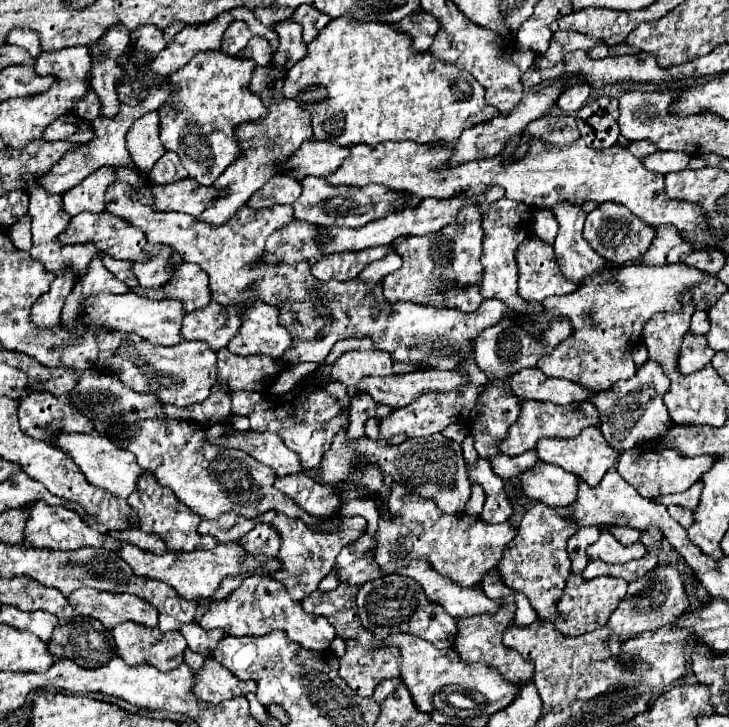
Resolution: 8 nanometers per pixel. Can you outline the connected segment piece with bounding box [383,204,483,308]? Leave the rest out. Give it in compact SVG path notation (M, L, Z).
M467 204L459 220L451 226L445 226L443 230L427 236L401 236L393 242L395 252L403 258L403 266L395 272L391 272L383 280L383 294L387 302L395 304L401 300L417 302L425 306L445 308L445 292L437 288L439 280L451 280L455 288L467 288L467 286L479 286L483 278L483 266L481 266L481 218L477 206Z

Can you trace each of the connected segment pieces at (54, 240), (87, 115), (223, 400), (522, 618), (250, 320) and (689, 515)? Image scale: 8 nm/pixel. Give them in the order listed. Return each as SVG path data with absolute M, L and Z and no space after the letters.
M37 178L27 180L27 190L29 190L29 214L33 218L31 232L33 232L33 248L29 254L39 260L45 270L51 274L61 274L63 270L75 270L77 278L87 274L87 268L93 258L101 256L99 250L95 248L93 242L83 242L83 244L59 244L59 234L63 234L65 226L69 224L71 216L63 210L63 196L61 194L47 194L41 186L37 186Z
M91 88L87 90L87 98L83 98L83 102L75 102L73 114L79 116L79 118L83 118L83 120L89 120L89 122L93 122L95 118L101 118L103 116L101 102L99 102L97 94L93 94Z
M219 390L211 394L205 402L187 406L187 408L163 404L163 412L169 418L185 418L185 420L197 420L203 424L217 424L221 418L231 414L231 394L227 390Z
M514 592L515 598L517 598L517 612L515 612L515 626L531 626L533 622L537 622L539 618L535 616L533 612L533 606L529 604L529 600L519 594L519 592Z
M255 302L243 316L239 334L229 342L233 354L261 354L281 358L291 348L291 336L279 324L279 310L265 302Z
M669 506L667 510L669 510L671 518L675 518L685 530L691 526L691 522L693 522L693 512L691 512L691 510L685 510L685 508L681 508L681 506Z

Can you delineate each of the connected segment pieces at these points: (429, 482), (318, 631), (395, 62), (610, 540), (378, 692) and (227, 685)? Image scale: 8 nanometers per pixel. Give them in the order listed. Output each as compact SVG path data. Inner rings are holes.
M347 426L333 438L329 452L323 458L323 464L313 470L313 478L321 484L333 484L337 480L351 480L353 474L359 474L361 466L377 466L383 476L391 476L395 482L403 484L405 490L433 500L443 512L459 514L465 508L465 502L471 496L471 484L467 480L467 462L461 452L461 444L445 438L443 434L433 434L431 438L405 440L399 446L377 446L371 438L347 438Z
M249 576L243 580L239 590L231 594L231 598L223 602L209 602L207 614L203 614L199 626L205 630L221 628L229 636L263 636L271 630L285 630L291 640L309 650L327 650L335 638L335 630L327 618L303 612L299 602L289 598L285 586L267 576Z
M343 16L339 20L331 20L325 30L319 34L319 38L315 38L311 42L311 46L307 46L307 58L301 58L285 76L283 80L283 96L291 98L295 102L299 102L299 106L303 106L309 114L311 114L311 126L315 130L315 138L317 140L327 140L327 142L335 142L337 146L351 146L351 144L367 144L371 148L375 148L377 144L383 142L403 142L403 140L413 140L417 144L453 144L461 132L469 126L475 124L483 124L489 122L493 116L497 116L497 110L489 110L489 114L483 114L483 110L487 108L487 102L483 98L483 86L477 84L477 80L467 74L465 70L459 70L457 66L449 66L441 60L435 60L429 52L413 52L411 50L411 40L407 34L397 32L395 28L383 24L383 22L367 22L367 24L359 24L349 16Z
M601 528L599 540L587 548L589 560L603 560L607 564L627 564L627 562L643 558L645 554L647 554L647 548L641 542L635 542L625 548L605 528Z
M389 678L389 680L379 682L379 688L375 688L375 694L373 694L375 702L383 704L383 700L395 690L395 686L399 686L399 682L401 682L401 678Z
M215 658L205 660L205 668L195 674L195 694L211 704L245 696L255 692L255 682L235 678L227 668L223 668Z

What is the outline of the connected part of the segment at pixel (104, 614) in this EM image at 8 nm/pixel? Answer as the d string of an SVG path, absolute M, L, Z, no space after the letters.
M83 588L73 592L69 602L75 604L75 614L97 618L109 630L127 620L155 628L155 608L135 594L109 594L95 588Z

